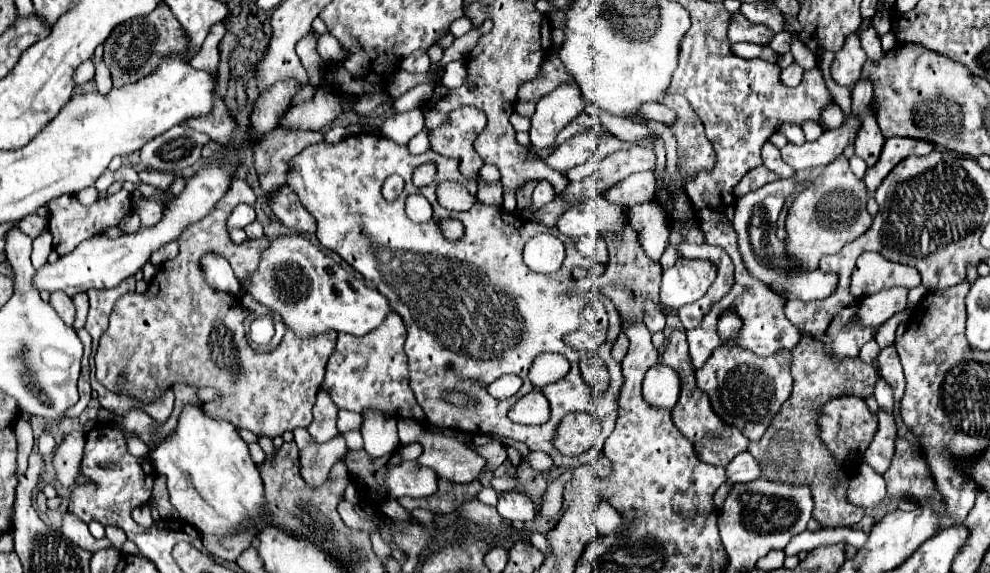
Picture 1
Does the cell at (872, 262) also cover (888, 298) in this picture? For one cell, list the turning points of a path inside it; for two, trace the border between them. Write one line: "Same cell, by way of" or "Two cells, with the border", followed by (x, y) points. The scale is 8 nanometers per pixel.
Two cells, with the border (862, 300), (869, 295), (883, 291), (883, 289), (891, 289), (891, 287), (906, 287), (908, 290)

